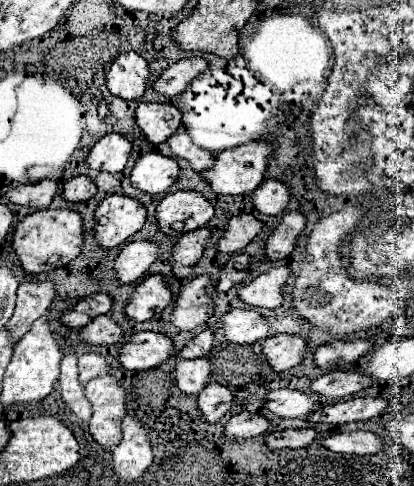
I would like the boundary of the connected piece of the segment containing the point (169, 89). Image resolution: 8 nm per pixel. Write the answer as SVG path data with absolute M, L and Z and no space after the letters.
M192 56L192 58L184 58L172 66L168 66L160 78L152 84L152 88L162 94L162 96L178 96L182 94L182 90L200 74L208 68L208 62L198 58L198 56Z

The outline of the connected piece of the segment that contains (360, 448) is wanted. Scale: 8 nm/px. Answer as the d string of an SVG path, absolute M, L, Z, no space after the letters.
M364 430L338 432L322 438L318 444L336 454L376 454L382 450L382 440L376 434Z

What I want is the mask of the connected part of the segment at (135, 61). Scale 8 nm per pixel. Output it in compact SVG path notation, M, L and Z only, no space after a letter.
M122 52L106 70L104 80L112 96L124 100L138 100L148 84L148 62L136 52Z

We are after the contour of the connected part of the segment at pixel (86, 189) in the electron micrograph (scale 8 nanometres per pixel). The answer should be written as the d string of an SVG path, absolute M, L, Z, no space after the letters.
M78 176L64 184L62 198L68 202L88 202L94 194L96 194L96 184L88 176Z

